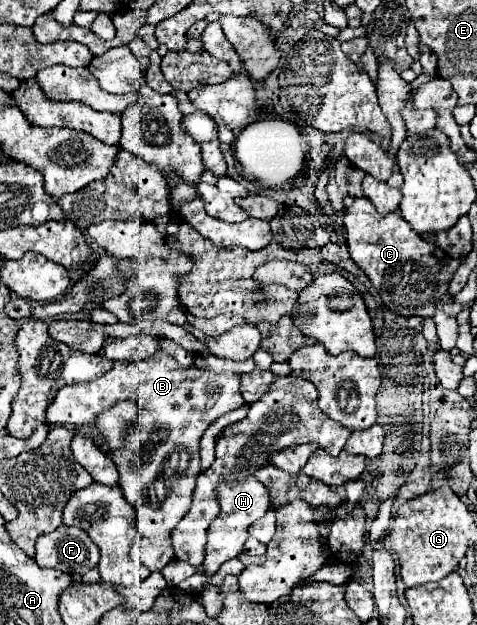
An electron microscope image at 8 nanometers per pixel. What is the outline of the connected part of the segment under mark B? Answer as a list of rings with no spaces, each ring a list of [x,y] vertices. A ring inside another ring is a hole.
[[[156,351],[152,357],[142,359],[142,361],[114,361],[114,367],[94,381],[62,387],[56,393],[54,403],[46,411],[48,423],[52,423],[52,425],[60,423],[60,425],[68,425],[72,429],[76,429],[80,425],[88,425],[90,429],[94,429],[96,417],[104,409],[110,409],[114,403],[134,401],[138,405],[138,415],[132,421],[132,425],[126,429],[124,443],[120,449],[108,451],[104,441],[100,441],[100,437],[94,437],[94,443],[116,465],[116,469],[120,473],[118,487],[122,489],[124,497],[136,509],[136,525],[140,529],[140,541],[134,545],[132,555],[140,563],[144,563],[150,571],[162,571],[164,565],[168,565],[168,561],[174,559],[170,533],[176,529],[178,521],[188,513],[190,503],[192,503],[192,491],[196,485],[196,477],[200,475],[200,439],[202,439],[204,431],[208,429],[208,425],[212,425],[212,421],[216,421],[220,415],[232,411],[232,409],[238,409],[244,405],[244,399],[242,399],[238,387],[240,387],[240,377],[232,371],[212,373],[212,371],[198,369],[194,365],[192,365],[192,369],[180,369],[180,365],[176,365],[176,359],[172,355],[168,355],[164,351]]]

